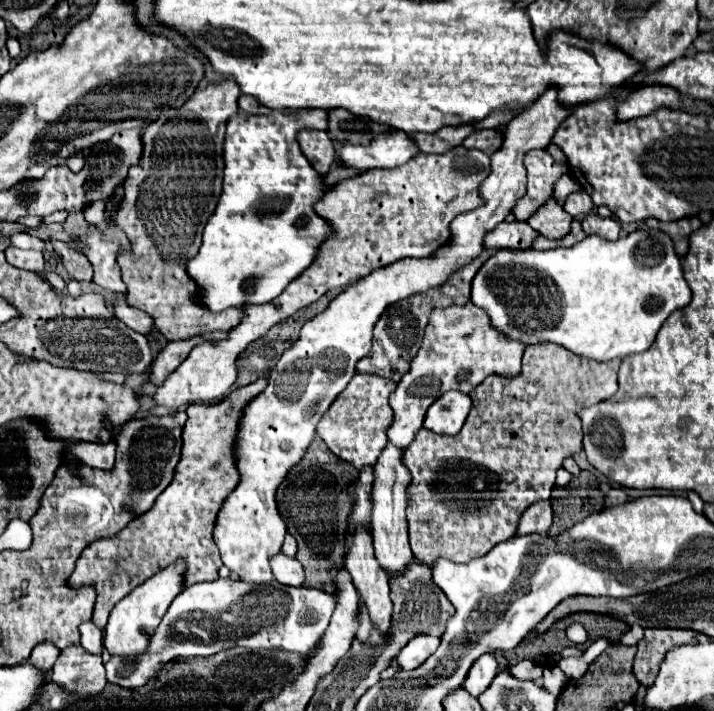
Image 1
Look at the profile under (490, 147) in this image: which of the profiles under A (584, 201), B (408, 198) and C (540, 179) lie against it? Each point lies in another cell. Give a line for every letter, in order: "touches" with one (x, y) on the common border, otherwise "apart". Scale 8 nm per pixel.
A: apart
B: touches (477, 149)
C: apart

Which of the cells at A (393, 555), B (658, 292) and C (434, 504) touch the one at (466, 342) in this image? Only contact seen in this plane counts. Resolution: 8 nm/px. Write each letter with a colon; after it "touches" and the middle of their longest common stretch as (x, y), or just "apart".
A: touches (395, 445)
B: touches (494, 324)
C: touches (500, 375)

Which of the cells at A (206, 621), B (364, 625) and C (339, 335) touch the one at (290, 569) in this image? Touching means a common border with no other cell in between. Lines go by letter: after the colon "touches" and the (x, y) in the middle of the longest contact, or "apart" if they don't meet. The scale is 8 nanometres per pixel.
A: touches (287, 585)
B: apart
C: touches (270, 565)

